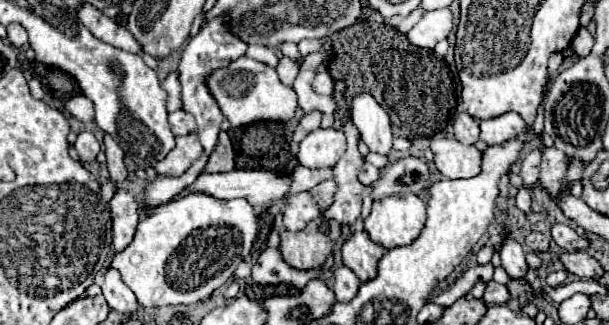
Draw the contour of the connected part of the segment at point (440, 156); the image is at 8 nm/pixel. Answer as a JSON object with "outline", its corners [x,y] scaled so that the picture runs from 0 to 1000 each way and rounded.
{"outline":[[[711,425],[708,468],[714,474],[718,523],[734,548],[777,548],[790,529],[790,468],[780,449],[764,449],[747,425]]]}

